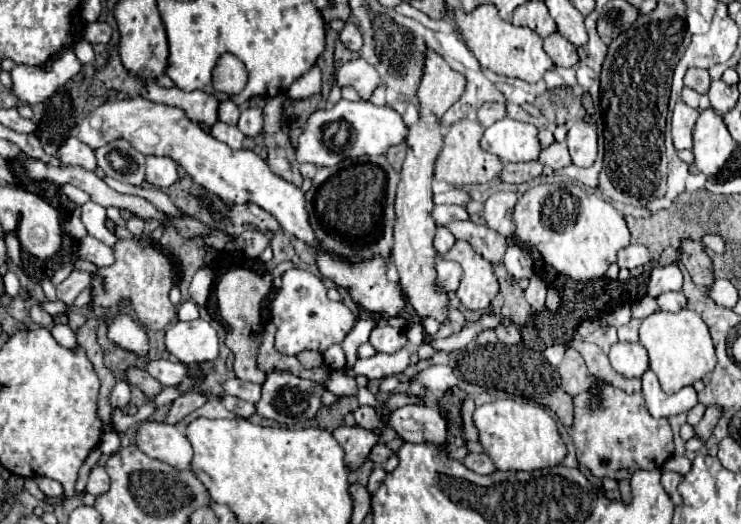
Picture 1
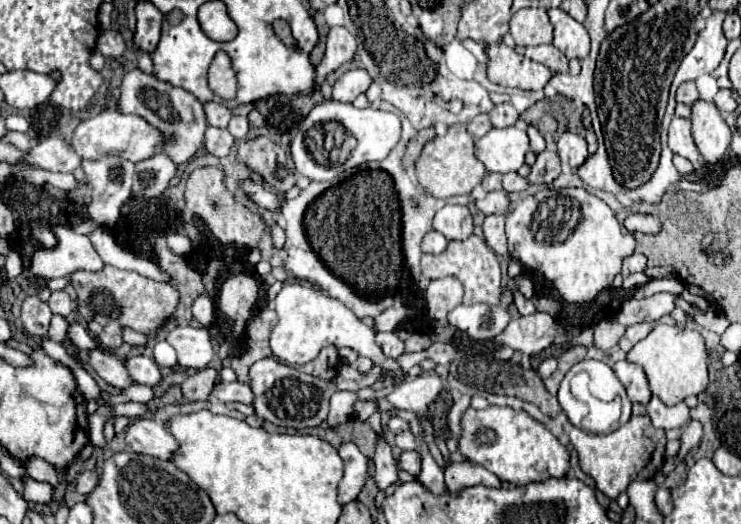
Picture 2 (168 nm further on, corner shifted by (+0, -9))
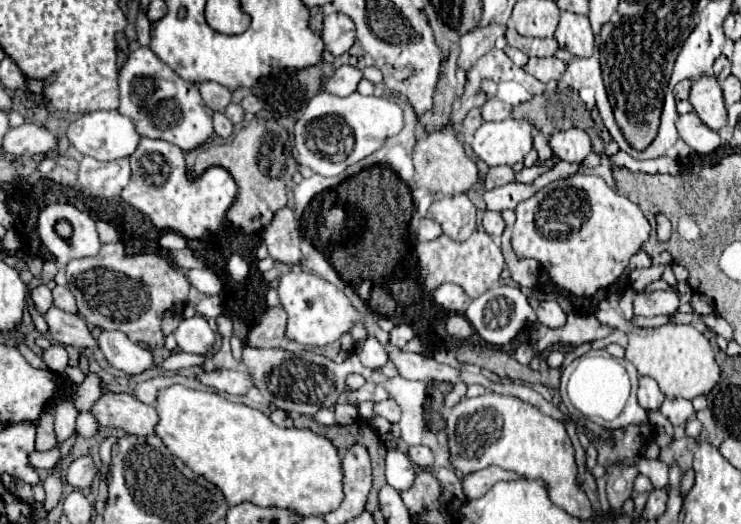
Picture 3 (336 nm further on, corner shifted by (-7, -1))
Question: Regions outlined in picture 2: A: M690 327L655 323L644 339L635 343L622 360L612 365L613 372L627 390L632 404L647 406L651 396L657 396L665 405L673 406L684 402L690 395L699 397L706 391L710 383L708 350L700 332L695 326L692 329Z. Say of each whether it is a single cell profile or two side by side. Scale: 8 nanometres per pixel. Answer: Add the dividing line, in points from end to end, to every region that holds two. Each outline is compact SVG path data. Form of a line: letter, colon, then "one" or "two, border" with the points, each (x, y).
A: two, border (624, 358), (635, 363), (642, 370), (652, 395)

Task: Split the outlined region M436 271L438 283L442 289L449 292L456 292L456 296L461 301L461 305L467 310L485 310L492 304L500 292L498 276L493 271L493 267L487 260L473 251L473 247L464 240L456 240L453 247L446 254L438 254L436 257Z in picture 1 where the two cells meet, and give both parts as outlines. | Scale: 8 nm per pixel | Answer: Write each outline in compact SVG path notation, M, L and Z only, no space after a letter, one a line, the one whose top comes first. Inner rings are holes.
M456 240L446 254L438 254L436 259L458 262L463 275L456 296L467 310L485 310L492 304L500 292L498 276L487 260L473 251L473 247L464 240Z
M438 259L436 261L436 271L438 283L442 286L442 289L444 289L446 293L456 292L463 275L461 265L458 265L458 262L447 259Z

